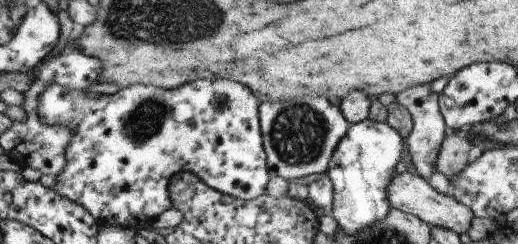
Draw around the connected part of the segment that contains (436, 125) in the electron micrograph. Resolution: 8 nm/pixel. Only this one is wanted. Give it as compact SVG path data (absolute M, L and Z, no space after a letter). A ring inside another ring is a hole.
M426 85L419 87L411 87L411 89L403 89L395 96L395 102L402 105L411 116L413 127L411 133L404 139L405 156L415 168L415 172L421 178L429 178L435 170L435 157L439 145L443 141L443 137L447 134L444 127L442 116L438 109L438 95L430 91L430 87Z

